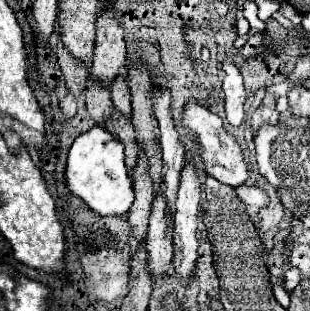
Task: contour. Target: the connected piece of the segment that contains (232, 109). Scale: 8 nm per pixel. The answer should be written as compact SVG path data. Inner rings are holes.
M228 58L222 60L222 72L224 72L224 100L226 100L226 118L232 126L240 126L244 120L244 100L246 92L242 86L242 74L236 68L236 64Z

